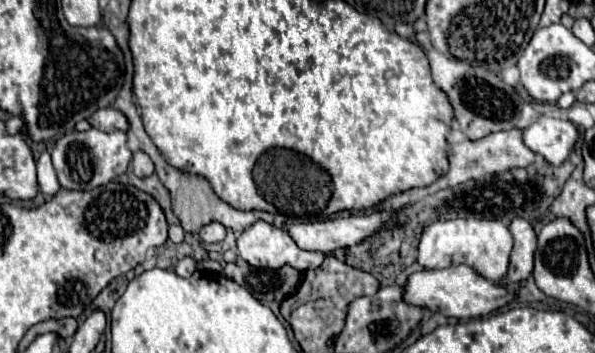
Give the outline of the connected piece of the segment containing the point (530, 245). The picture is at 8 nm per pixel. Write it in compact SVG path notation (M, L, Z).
M515 218L509 230L513 236L513 250L511 250L507 276L501 282L503 286L519 284L529 278L529 274L533 272L533 254L537 248L537 236L533 232L533 226L527 220Z

